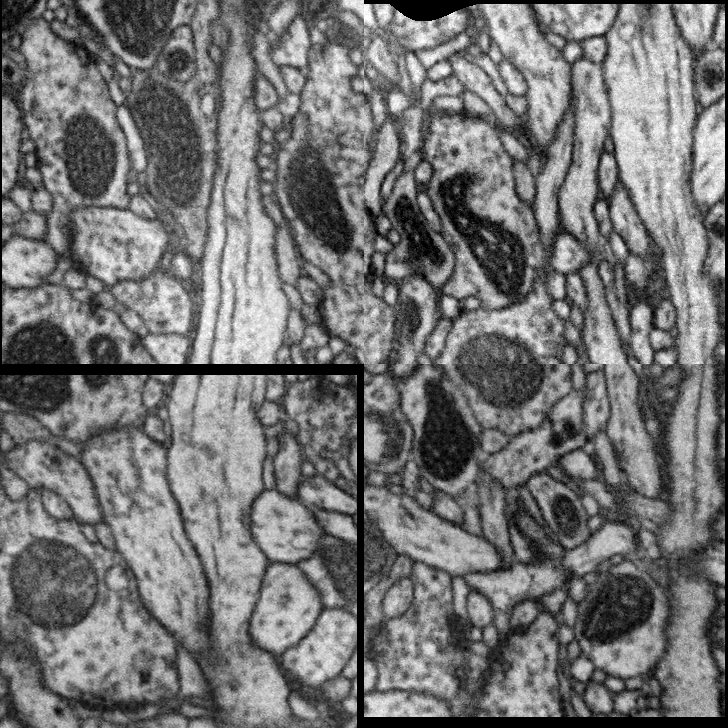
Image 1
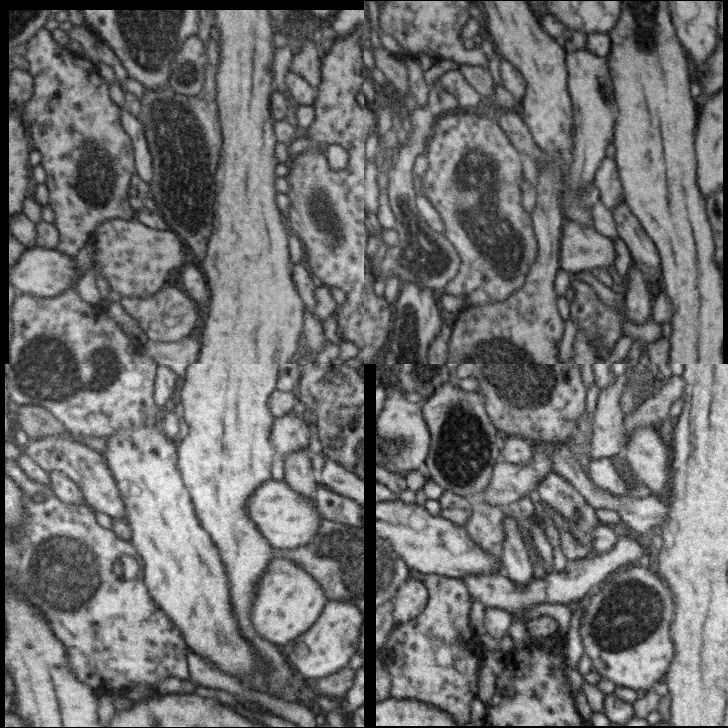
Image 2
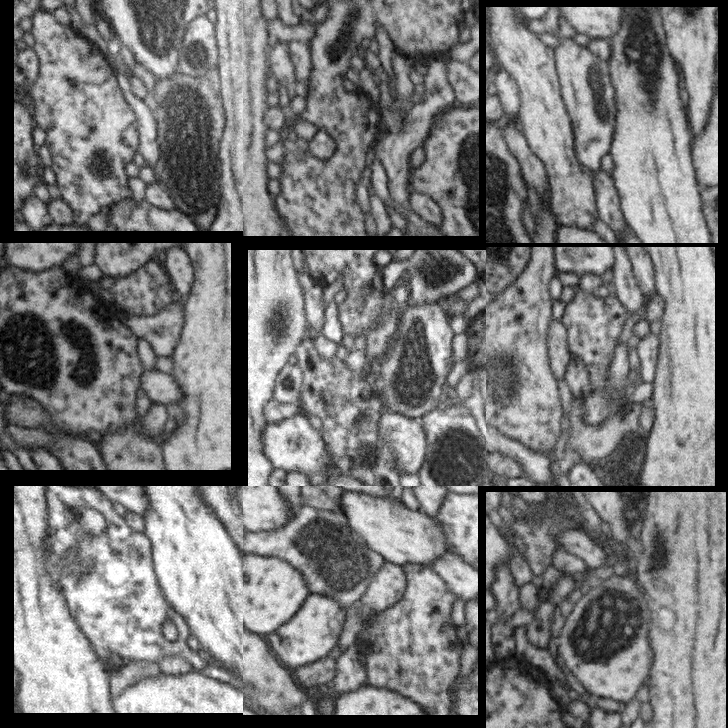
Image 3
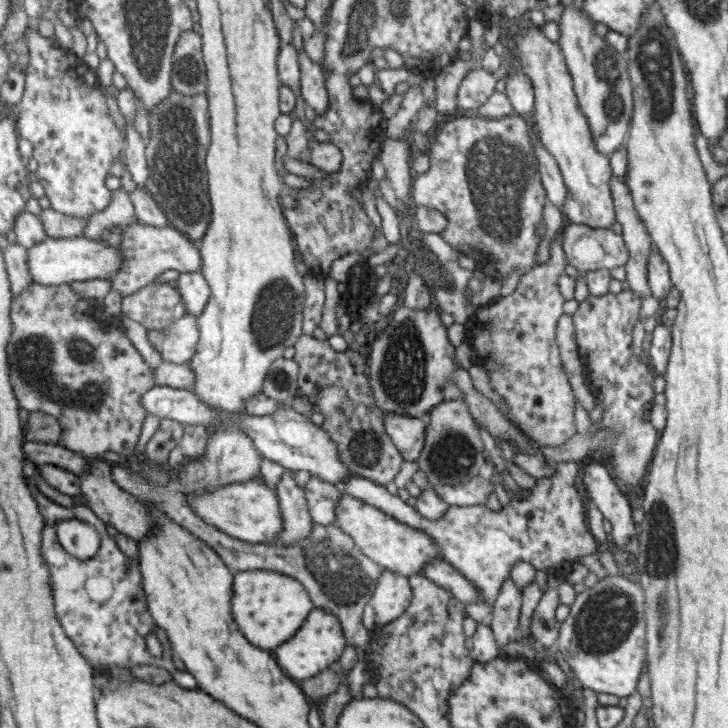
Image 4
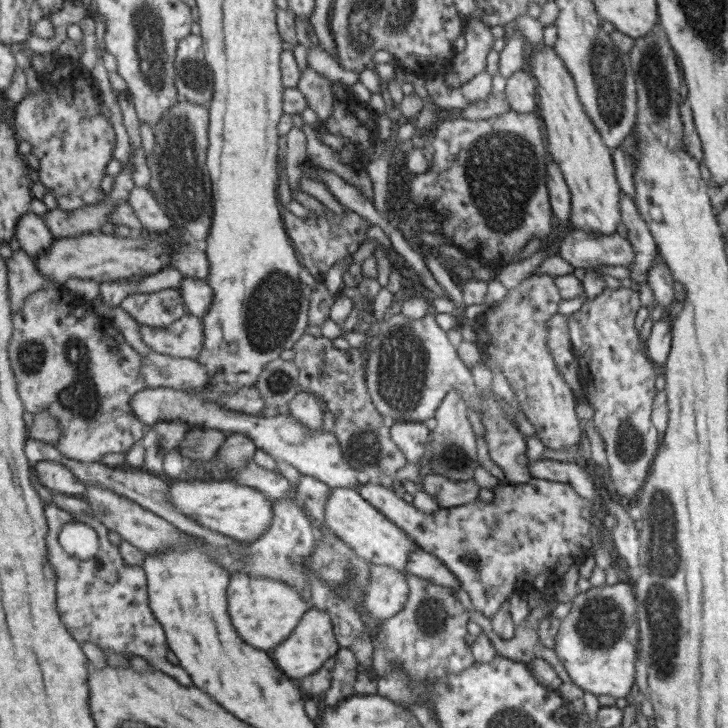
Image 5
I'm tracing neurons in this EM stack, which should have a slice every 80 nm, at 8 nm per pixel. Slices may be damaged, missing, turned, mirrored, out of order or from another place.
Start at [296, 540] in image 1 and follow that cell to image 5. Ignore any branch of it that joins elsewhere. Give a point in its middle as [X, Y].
[242, 513]

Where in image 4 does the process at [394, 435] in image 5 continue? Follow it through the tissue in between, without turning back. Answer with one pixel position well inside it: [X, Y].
[407, 434]

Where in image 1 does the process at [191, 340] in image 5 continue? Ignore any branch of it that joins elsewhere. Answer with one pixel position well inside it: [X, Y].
[174, 352]

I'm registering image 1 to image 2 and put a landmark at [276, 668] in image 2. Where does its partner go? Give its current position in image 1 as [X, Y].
[265, 679]

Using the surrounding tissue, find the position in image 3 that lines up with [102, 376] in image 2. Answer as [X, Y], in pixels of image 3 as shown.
[86, 361]

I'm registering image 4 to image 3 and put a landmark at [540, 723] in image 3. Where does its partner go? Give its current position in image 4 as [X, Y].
[543, 717]

